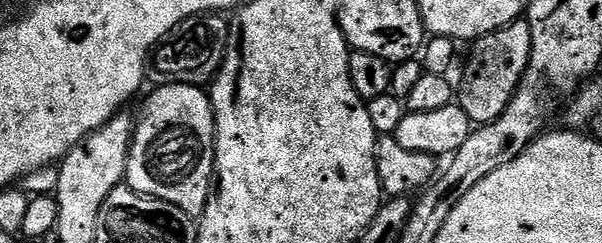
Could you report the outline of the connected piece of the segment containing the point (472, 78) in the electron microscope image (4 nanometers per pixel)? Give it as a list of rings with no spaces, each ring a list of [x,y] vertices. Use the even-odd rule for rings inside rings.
[[[525,19],[509,23],[489,35],[478,37],[470,49],[463,78],[457,81],[457,103],[465,115],[469,115],[472,126],[478,127],[495,121],[507,110],[507,104],[513,99],[525,75],[531,58],[529,23]]]

